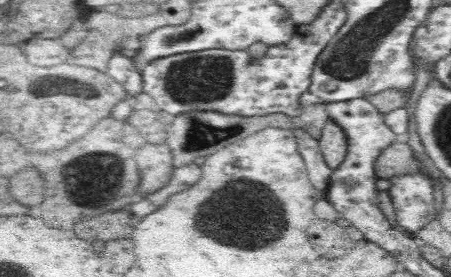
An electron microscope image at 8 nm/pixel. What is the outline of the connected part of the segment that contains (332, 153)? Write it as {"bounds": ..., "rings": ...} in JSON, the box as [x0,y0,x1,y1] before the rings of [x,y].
{"bounds":[316,118,348,170],"rings":[[[329,118],[322,131],[316,135],[327,164],[332,170],[336,169],[345,161],[348,141],[345,129],[336,120]]]}

